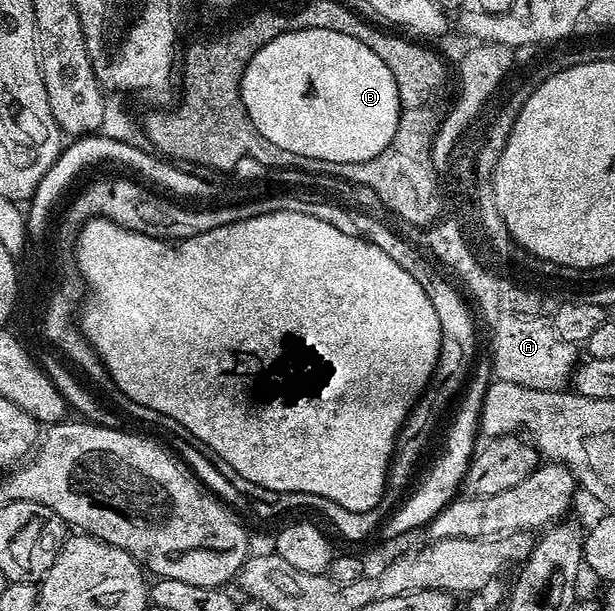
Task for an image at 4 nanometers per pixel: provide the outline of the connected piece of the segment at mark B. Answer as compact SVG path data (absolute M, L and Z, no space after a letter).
M299 29L289 32L287 39L286 36L280 35L267 41L267 45L263 45L263 49L259 49L259 53L255 53L255 57L251 59L247 69L241 75L241 100L247 109L249 120L259 133L263 133L263 136L267 137L267 140L279 145L279 149L287 149L287 153L322 159L325 164L358 163L383 153L383 149L387 149L387 145L391 145L391 141L395 137L395 129L399 125L403 110L399 101L399 89L395 85L395 77L391 77L391 69L387 69L387 65L383 65L379 53L367 49L367 45L363 45L363 41L355 41L355 37L347 37L347 33L335 33L335 29Z

